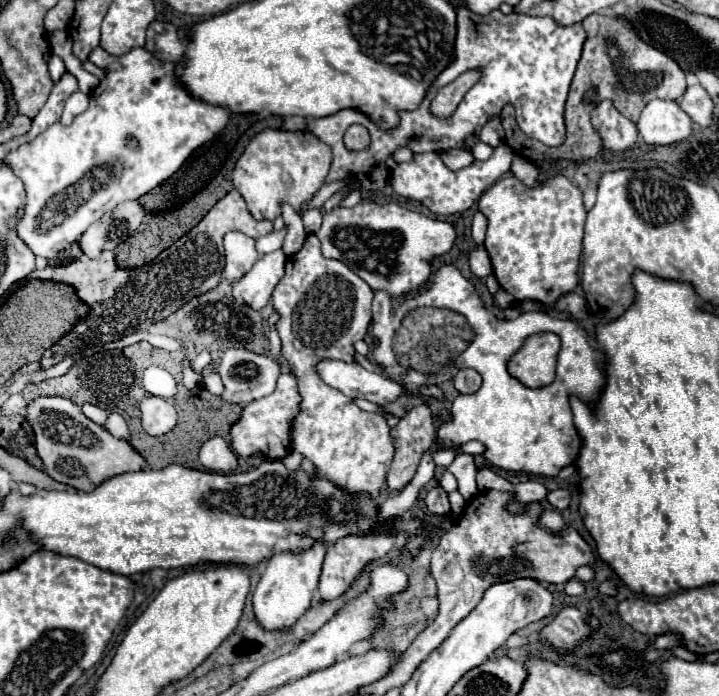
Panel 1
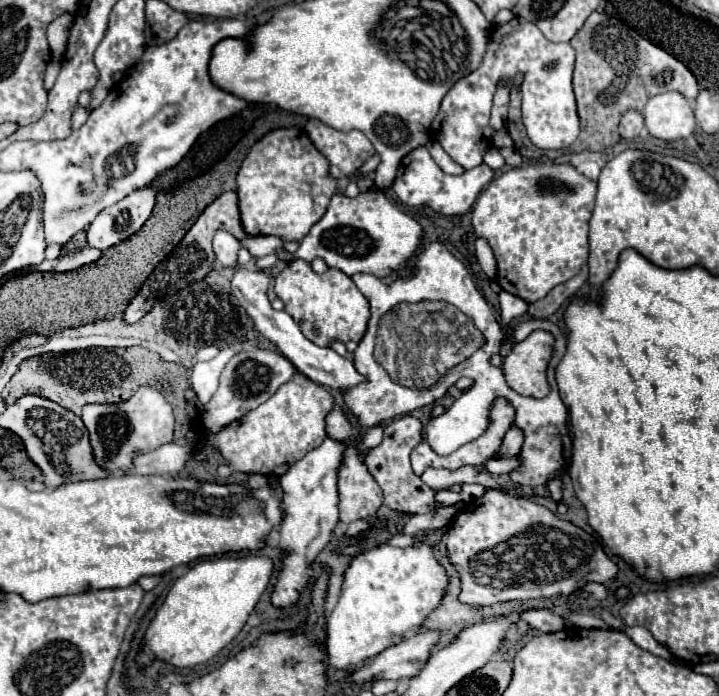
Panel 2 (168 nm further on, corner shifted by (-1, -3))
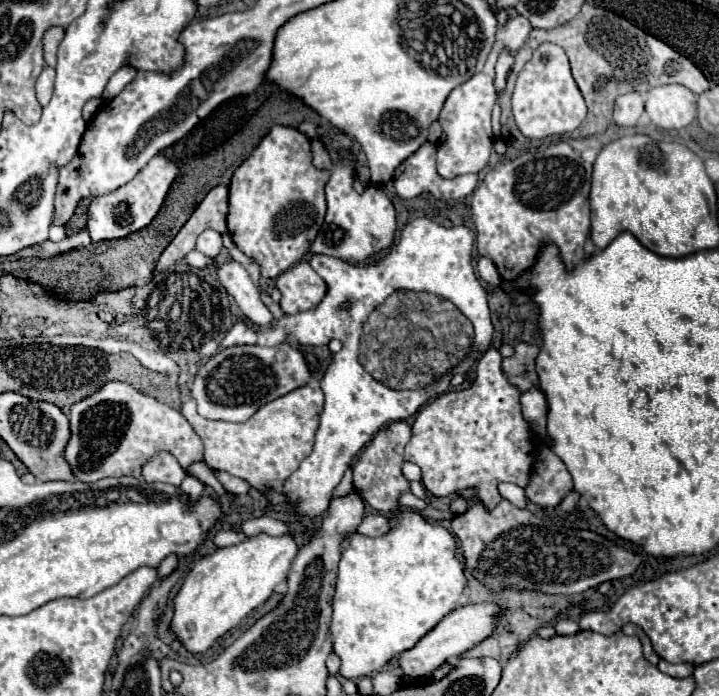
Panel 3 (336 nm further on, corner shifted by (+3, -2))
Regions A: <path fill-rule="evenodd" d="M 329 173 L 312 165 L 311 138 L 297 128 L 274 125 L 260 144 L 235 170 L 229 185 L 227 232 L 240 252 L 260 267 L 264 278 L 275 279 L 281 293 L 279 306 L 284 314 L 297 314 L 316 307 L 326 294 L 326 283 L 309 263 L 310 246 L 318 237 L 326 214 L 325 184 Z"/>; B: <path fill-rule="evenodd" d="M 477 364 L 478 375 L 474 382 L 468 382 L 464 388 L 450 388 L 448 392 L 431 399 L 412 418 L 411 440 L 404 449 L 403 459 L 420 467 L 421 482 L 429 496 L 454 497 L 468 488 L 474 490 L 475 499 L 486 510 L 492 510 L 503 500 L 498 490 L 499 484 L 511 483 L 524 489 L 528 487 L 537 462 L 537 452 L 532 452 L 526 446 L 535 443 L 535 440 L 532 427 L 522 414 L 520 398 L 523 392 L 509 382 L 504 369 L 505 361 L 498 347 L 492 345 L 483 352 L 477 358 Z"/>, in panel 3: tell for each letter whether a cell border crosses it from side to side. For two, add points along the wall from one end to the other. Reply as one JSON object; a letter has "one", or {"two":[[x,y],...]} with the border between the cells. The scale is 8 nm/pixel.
{"A":{"two":[[307,258],[305,257],[293,264],[274,278]]},"B":"one"}

